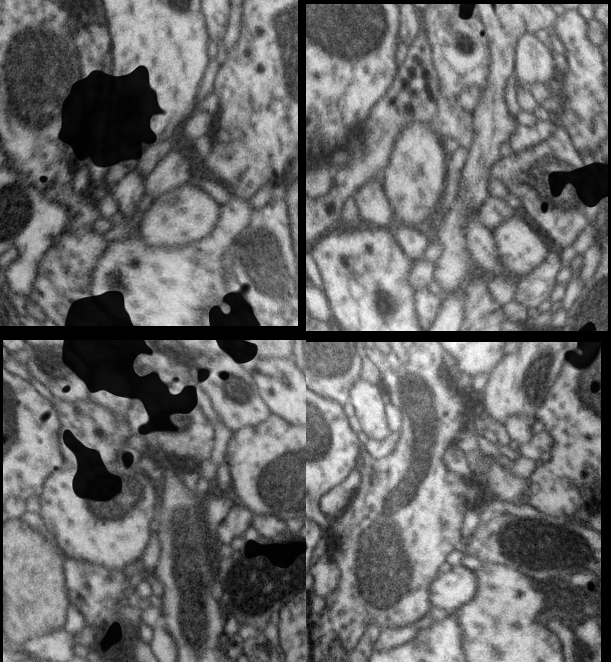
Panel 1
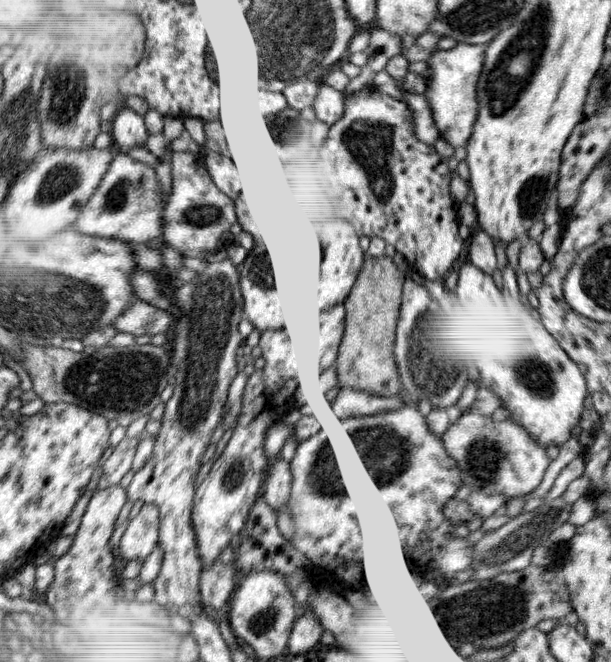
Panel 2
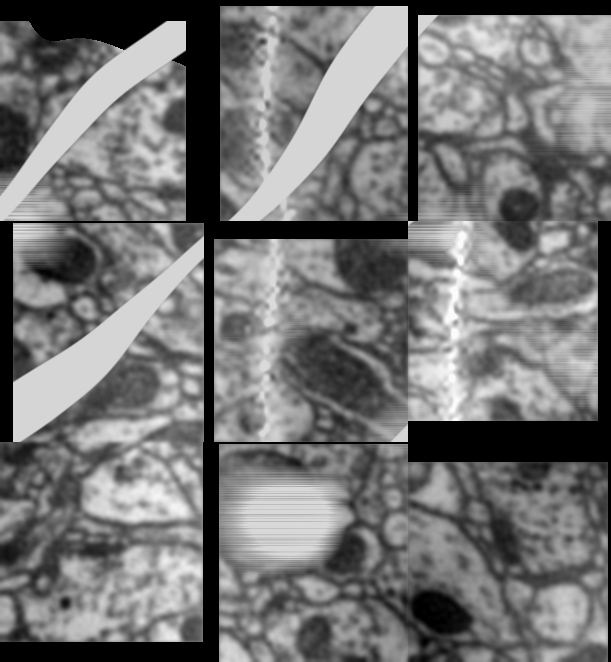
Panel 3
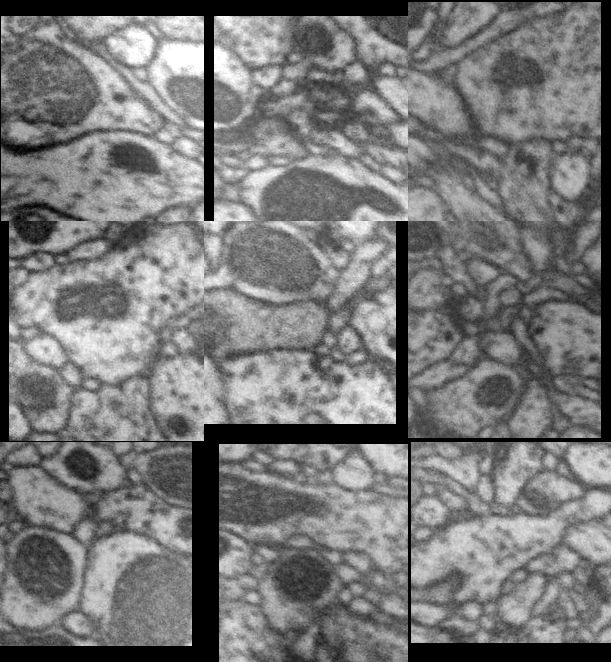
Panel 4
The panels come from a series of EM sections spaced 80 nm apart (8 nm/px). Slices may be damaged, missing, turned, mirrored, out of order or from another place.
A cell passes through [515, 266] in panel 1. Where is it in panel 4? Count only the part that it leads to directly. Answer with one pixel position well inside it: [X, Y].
[597, 465]

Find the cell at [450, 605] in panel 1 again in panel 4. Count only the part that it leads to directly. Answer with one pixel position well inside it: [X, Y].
[570, 178]

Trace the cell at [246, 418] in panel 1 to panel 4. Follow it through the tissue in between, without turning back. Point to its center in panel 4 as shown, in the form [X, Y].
[39, 499]

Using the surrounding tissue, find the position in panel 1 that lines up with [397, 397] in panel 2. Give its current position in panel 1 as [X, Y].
[13, 646]

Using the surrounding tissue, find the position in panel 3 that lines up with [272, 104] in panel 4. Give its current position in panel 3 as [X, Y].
[115, 286]

